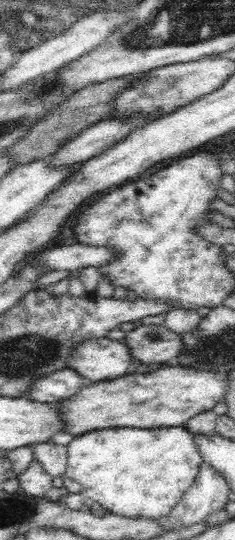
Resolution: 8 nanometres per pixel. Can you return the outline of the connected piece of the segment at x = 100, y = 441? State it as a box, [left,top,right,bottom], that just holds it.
[67,426,204,519]

